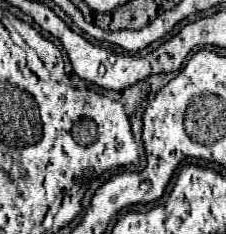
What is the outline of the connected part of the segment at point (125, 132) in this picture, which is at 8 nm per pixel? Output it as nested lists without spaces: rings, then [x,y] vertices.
[[[28,30],[28,34],[28,46],[38,50],[38,56],[42,56],[42,62],[52,74],[52,80],[48,82],[34,82],[34,100],[38,100],[38,116],[42,116],[42,140],[38,140],[34,152],[46,152],[46,168],[50,168],[50,152],[54,152],[54,170],[70,168],[70,172],[78,176],[78,184],[86,184],[84,172],[106,172],[118,166],[138,164],[138,146],[124,106],[92,90],[74,88],[64,74],[60,50],[52,42],[46,42],[38,32]]]

